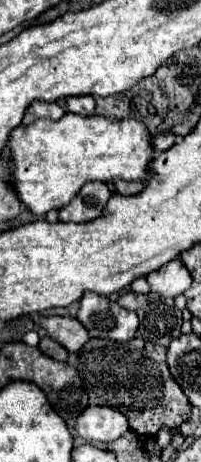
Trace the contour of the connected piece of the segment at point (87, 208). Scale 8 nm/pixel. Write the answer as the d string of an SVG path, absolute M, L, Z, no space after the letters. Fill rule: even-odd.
M86 183L80 193L60 209L60 221L72 221L72 223L86 223L94 221L104 213L104 207L108 199L112 197L106 183Z

